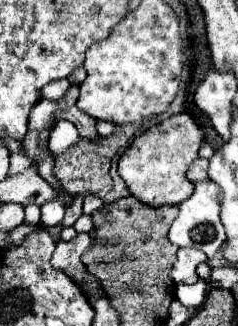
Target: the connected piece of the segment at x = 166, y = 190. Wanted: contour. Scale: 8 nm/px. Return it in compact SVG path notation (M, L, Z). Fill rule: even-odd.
M177 113L163 119L159 125L135 137L131 147L119 159L119 175L125 179L133 197L149 207L179 205L193 193L193 183L187 179L189 165L199 157L197 151L205 139L203 129L189 113Z

